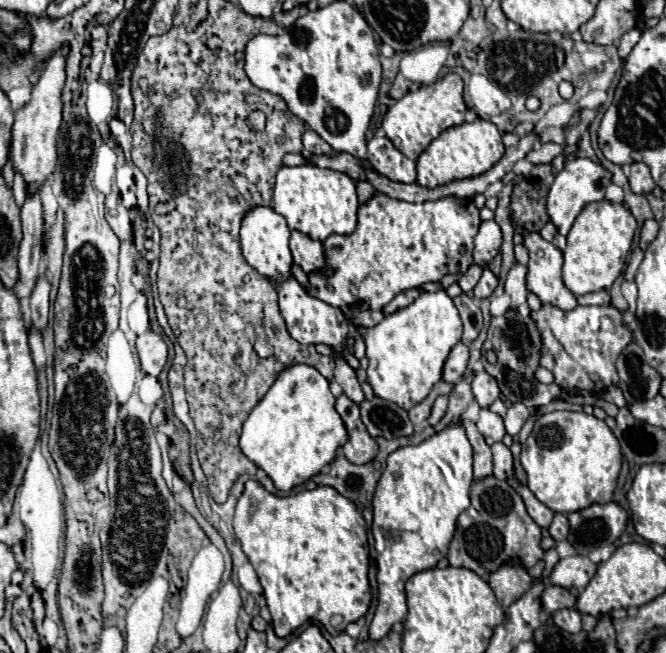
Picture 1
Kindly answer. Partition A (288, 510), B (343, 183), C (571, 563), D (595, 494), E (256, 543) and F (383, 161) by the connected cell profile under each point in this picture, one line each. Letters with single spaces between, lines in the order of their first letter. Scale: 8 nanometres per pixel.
A E
B
C
D
F

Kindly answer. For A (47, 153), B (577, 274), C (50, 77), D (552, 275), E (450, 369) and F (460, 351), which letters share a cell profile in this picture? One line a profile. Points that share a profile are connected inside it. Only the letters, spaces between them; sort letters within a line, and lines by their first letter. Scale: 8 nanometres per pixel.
A C
B
D
E F

